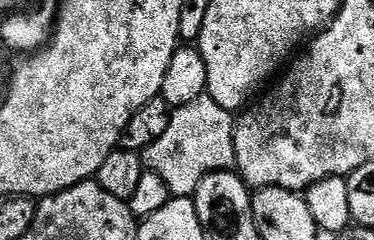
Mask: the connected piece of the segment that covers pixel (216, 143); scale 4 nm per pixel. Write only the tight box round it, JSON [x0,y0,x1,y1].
[142,96,235,198]

